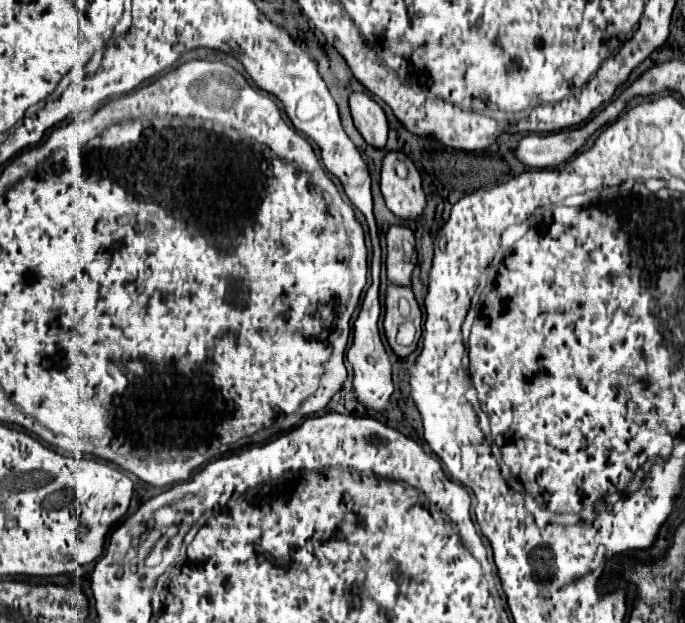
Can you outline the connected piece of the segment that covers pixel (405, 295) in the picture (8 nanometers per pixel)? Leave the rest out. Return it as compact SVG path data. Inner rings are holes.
M388 285L388 291L386 291L384 333L386 333L388 345L392 347L392 351L396 353L398 359L406 359L418 347L418 339L420 339L420 307L418 307L418 303L416 303L414 293L412 293L410 287L392 287L392 285ZM404 321L412 321L418 327L416 341L410 347L402 347L402 345L396 343L398 327Z

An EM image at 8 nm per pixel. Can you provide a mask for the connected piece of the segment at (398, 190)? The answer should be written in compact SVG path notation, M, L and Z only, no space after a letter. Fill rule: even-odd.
M388 153L382 165L382 195L386 199L386 207L400 219L418 221L424 215L426 195L422 191L422 179L410 159L404 159L404 153ZM396 161L404 161L408 167L408 175L400 179L396 175Z

